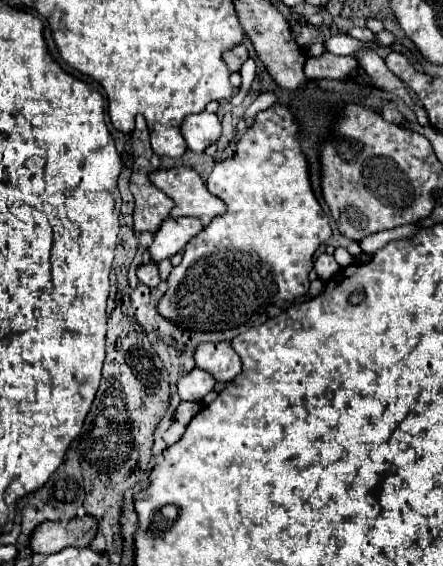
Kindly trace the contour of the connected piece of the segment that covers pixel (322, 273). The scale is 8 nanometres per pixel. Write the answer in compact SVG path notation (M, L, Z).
M321 254L317 260L315 260L315 272L321 280L329 280L335 272L339 270L339 264L335 262L335 258L331 254Z

